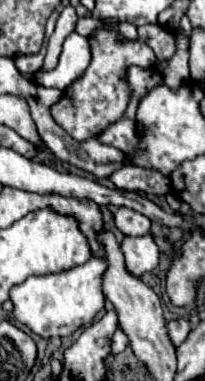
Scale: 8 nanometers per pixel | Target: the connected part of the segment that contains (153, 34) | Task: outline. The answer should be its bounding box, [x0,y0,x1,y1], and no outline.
[139,25,175,61]

